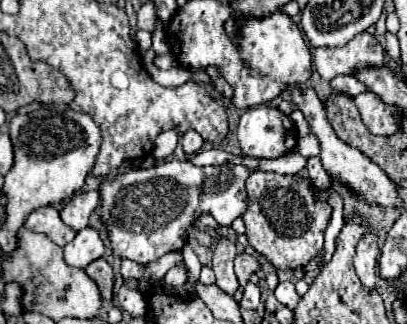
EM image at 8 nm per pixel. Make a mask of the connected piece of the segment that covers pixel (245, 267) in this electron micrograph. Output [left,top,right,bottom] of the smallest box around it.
[235,252,261,290]

